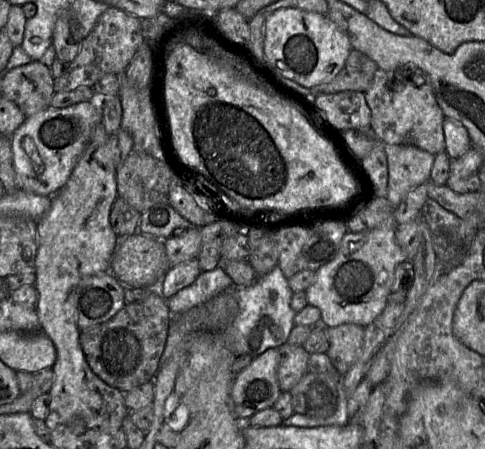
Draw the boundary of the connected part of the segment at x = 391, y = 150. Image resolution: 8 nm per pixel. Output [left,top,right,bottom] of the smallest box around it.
[385,144,435,209]

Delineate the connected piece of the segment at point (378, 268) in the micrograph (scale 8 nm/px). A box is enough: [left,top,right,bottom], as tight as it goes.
[305,227,407,327]

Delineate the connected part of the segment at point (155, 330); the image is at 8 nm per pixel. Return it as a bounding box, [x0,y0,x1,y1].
[79,292,171,393]

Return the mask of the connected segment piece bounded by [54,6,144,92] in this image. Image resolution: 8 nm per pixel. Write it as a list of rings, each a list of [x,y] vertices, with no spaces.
[[[109,6],[98,18],[95,26],[82,41],[80,51],[64,75],[55,79],[55,92],[72,91],[94,85],[106,74],[120,74],[144,42],[140,18],[114,6]]]

